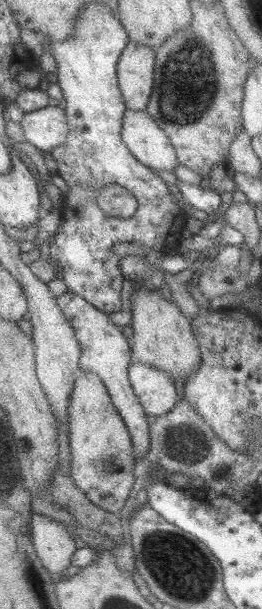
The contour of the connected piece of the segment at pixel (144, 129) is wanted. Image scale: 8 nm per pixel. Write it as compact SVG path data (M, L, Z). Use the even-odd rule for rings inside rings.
M125 110L121 138L135 159L152 170L173 172L179 165L169 137L146 111Z

